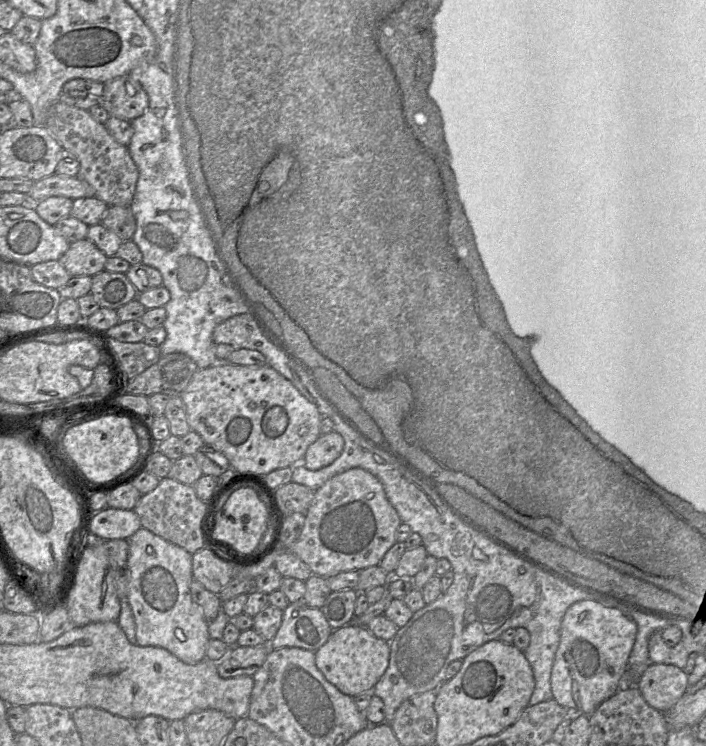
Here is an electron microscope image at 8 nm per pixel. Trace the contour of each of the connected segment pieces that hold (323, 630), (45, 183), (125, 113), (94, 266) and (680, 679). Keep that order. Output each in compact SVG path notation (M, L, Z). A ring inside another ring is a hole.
M288 604L283 610L282 624L269 643L269 648L301 648L316 652L332 631L320 608Z
M53 174L34 182L27 193L27 204L35 204L49 197L62 196L72 200L93 197L93 188L78 176Z
M123 75L105 83L101 104L110 116L133 121L145 112L149 99L138 81Z
M89 239L70 243L58 260L71 276L91 276L105 270L108 257Z
M649 664L637 682L645 701L666 713L688 691L688 674L674 665Z

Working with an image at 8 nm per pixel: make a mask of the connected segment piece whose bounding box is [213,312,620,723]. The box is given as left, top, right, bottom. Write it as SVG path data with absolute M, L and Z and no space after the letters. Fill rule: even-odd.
M246 312L242 314L238 314L235 316L232 316L221 323L219 323L213 330L213 340L216 344L225 343L232 345L235 349L250 349L250 350L257 350L261 352L265 358L266 358L266 364L272 367L274 370L276 370L279 374L284 376L286 379L288 379L298 390L299 392L305 396L309 401L314 403L319 411L321 412L322 416L328 416L333 421L333 430L338 432L340 435L342 435L344 439L344 448L341 453L341 455L330 465L325 466L318 470L310 470L304 466L304 464L298 463L295 466L292 467L292 482L302 484L304 486L309 487L313 491L316 491L319 489L326 481L328 481L330 478L334 477L337 474L340 474L346 470L349 470L351 468L362 468L370 473L372 473L374 476L376 476L382 483L387 499L391 503L391 505L395 508L397 511L399 518L401 521L411 528L412 532L417 533L422 538L422 545L425 547L427 553L437 559L447 559L451 563L451 570L453 572L453 583L448 588L448 590L445 593L442 593L435 601L426 604L423 608L413 613L413 616L411 619L401 628L398 629L397 633L393 637L393 639L389 642L390 646L390 657L389 657L389 664L385 671L385 673L382 675L382 677L379 679L379 681L376 683L376 685L373 688L372 695L376 695L379 698L383 700L383 703L385 704L385 714L386 714L386 721L385 722L391 722L393 719L396 710L398 707L408 698L424 693L427 691L437 691L438 687L445 681L445 672L449 664L456 660L463 660L468 654L473 652L478 647L484 645L485 643L492 641L492 640L498 640L500 635L506 631L507 629L517 629L517 628L525 628L530 633L530 644L528 648L523 651L526 659L531 665L533 676L535 680L535 688L532 693L532 696L529 701L529 706L534 706L536 704L539 704L541 702L545 702L548 700L551 700L552 695L552 689L551 689L551 673L552 668L554 664L554 659L556 655L556 651L558 649L559 643L560 643L560 637L561 637L561 623L562 619L564 617L565 612L567 609L574 603L583 601L583 600L595 600L598 601L604 605L612 605L615 607L618 607L618 601L610 599L605 596L601 596L599 594L593 593L590 590L584 589L582 587L579 587L565 578L556 575L555 573L549 571L548 569L545 569L544 567L541 567L532 561L528 560L527 558L517 554L516 552L512 551L505 545L499 543L486 533L484 533L479 528L475 527L471 523L469 523L467 520L462 518L458 513L456 513L453 509L451 509L441 498L441 496L438 494L438 492L435 489L435 485L431 483L429 480L425 479L421 475L419 475L417 472L415 472L412 468L410 468L406 463L404 463L400 458L398 458L396 455L394 455L392 452L390 452L385 446L380 446L372 443L369 439L367 439L362 433L360 433L349 421L347 421L319 392L317 389L312 377L309 375L307 371L303 369L300 362L296 360L293 356L291 356L286 349L280 345L275 340L272 340L270 336L268 335L268 332L262 327L258 319L255 317L255 315L252 312Z

